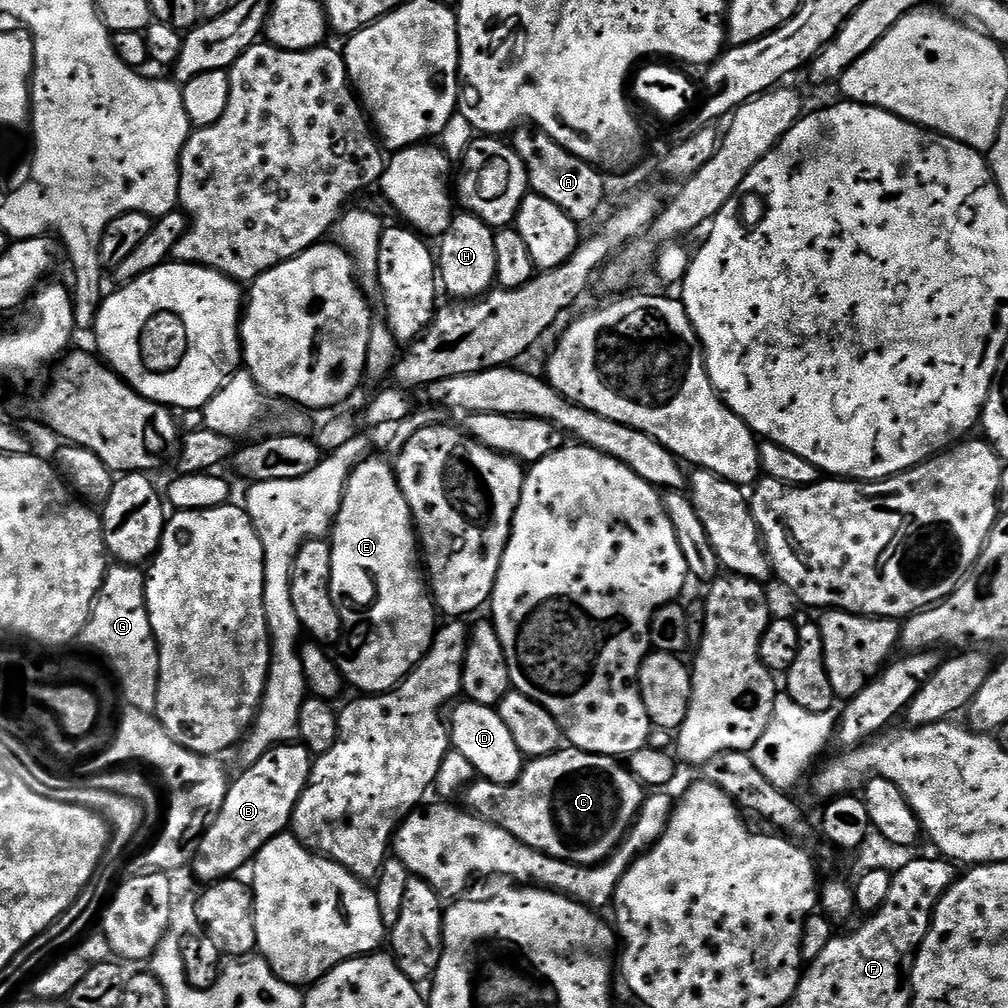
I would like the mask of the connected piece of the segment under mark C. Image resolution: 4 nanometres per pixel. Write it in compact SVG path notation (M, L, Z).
M571 746L549 756L529 759L522 774L513 784L495 784L477 778L468 785L467 807L483 820L489 820L500 828L505 828L514 838L539 852L550 854L559 860L569 860L575 864L598 864L607 858L636 820L644 804L646 789L638 778L615 756L599 756Z

